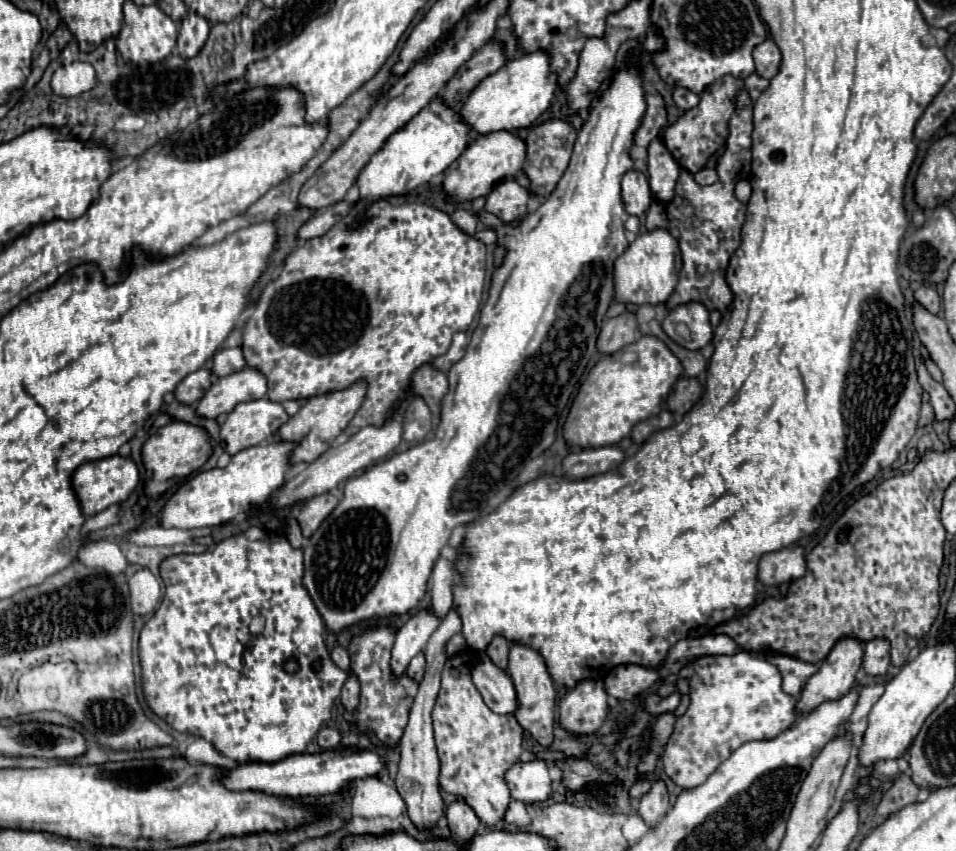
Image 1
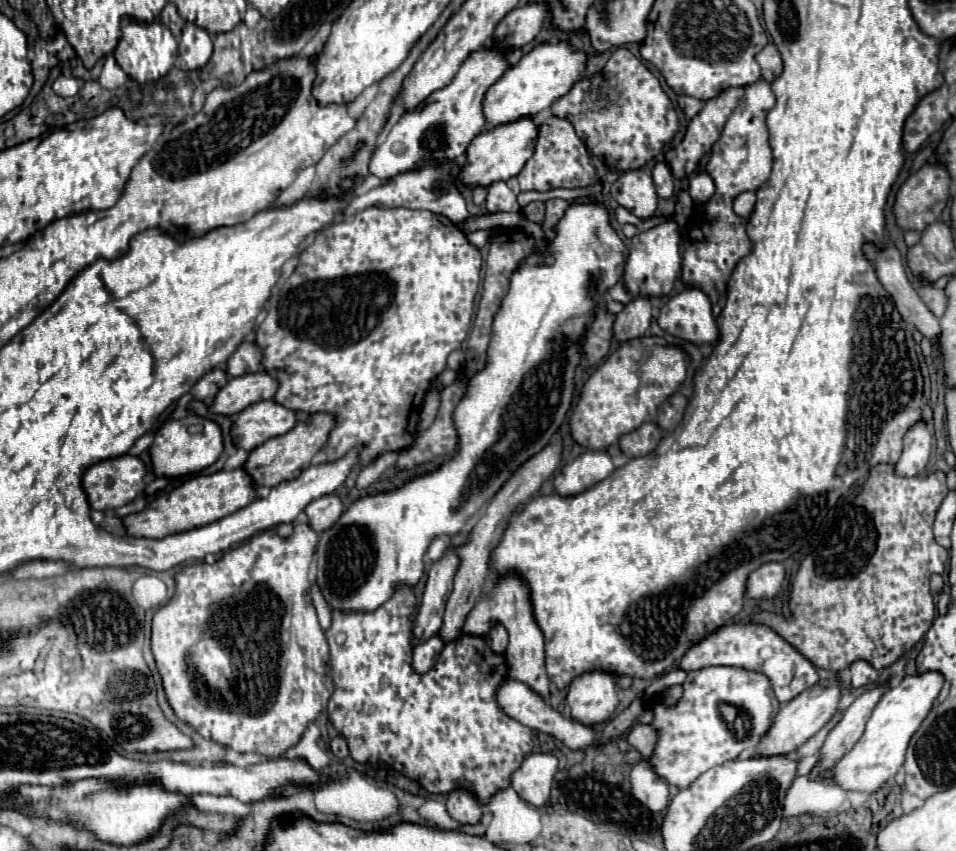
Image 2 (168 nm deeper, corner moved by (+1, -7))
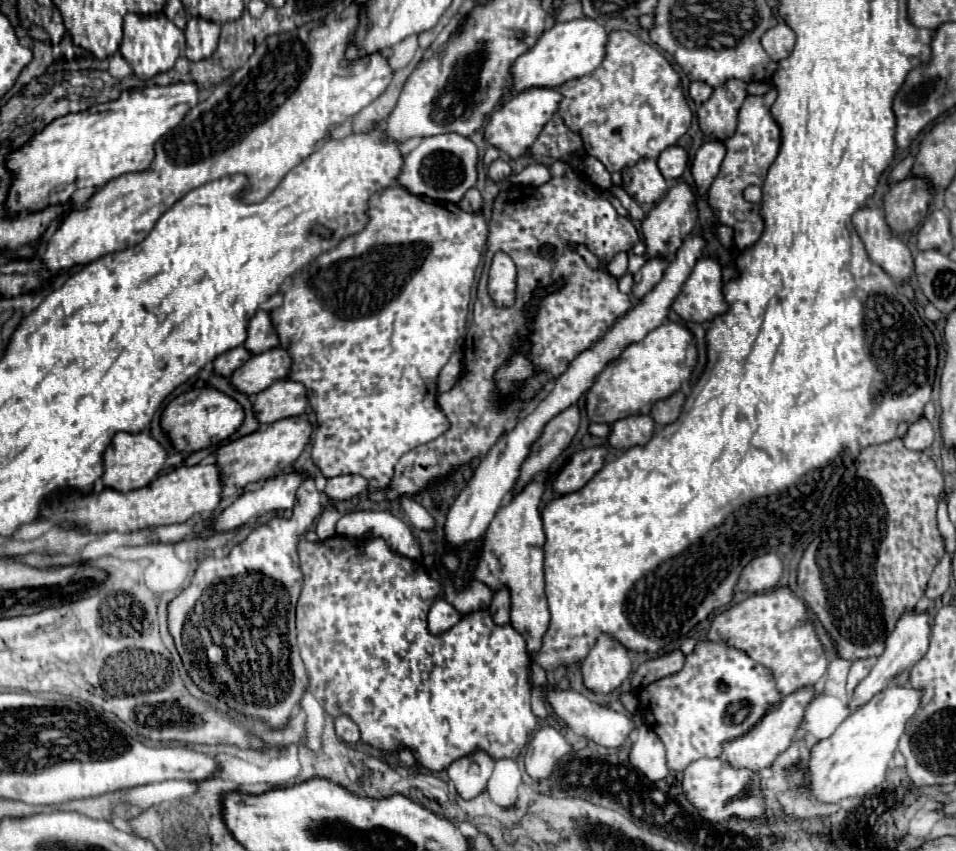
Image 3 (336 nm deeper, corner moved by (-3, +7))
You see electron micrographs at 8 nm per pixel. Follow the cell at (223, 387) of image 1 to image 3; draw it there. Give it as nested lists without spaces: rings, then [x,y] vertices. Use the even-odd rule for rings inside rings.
[[[275,347],[265,353],[253,355],[241,369],[231,375],[231,383],[237,391],[255,395],[267,389],[277,379],[285,379],[291,369],[291,357],[285,349]]]

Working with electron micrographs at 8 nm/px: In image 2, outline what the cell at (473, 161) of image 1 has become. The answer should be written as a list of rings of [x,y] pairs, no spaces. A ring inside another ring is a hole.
[[[519,119],[515,123],[499,125],[479,133],[467,147],[467,161],[459,173],[461,183],[465,187],[475,189],[477,185],[489,187],[495,181],[507,181],[511,177],[517,177],[517,173],[525,167],[525,163],[533,155],[535,139],[537,139],[537,127],[533,119]]]

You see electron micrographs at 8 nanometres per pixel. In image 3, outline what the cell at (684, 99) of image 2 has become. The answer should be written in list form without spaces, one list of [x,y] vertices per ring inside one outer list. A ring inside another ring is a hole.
[[[695,81],[689,86],[689,97],[696,105],[704,103],[712,94],[713,88],[704,82]]]

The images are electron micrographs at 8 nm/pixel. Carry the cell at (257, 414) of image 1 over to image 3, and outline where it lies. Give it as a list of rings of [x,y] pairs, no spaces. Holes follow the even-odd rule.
[[[291,379],[275,381],[271,387],[261,391],[253,401],[253,411],[261,425],[269,425],[285,417],[303,415],[305,407],[307,389]]]

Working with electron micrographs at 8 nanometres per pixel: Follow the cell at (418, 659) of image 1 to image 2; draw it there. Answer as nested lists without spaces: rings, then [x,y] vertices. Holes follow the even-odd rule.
[[[435,635],[435,637],[427,639],[425,643],[417,645],[417,647],[413,649],[413,661],[411,661],[413,671],[419,673],[419,675],[427,673],[427,671],[433,667],[433,663],[437,661],[443,645],[445,645],[445,643],[441,643],[439,635]]]

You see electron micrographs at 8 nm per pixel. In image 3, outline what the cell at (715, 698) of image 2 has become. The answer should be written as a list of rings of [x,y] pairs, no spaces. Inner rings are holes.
[[[703,639],[695,645],[693,653],[685,657],[685,665],[681,671],[653,681],[639,691],[637,699],[641,719],[661,737],[667,749],[669,769],[683,771],[689,763],[701,757],[719,757],[723,743],[745,735],[771,705],[781,701],[781,693],[775,687],[773,673],[761,663],[753,661],[745,651],[729,647],[725,643],[713,643],[709,639]]]

